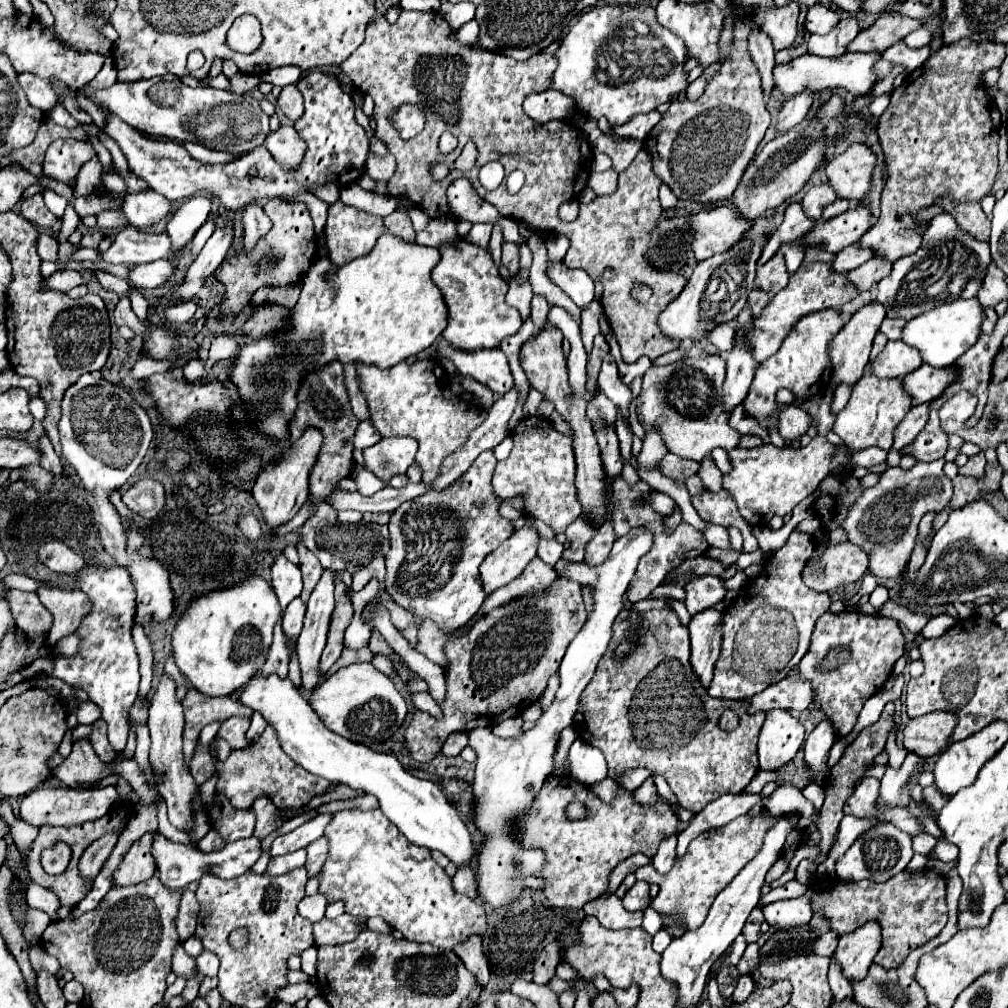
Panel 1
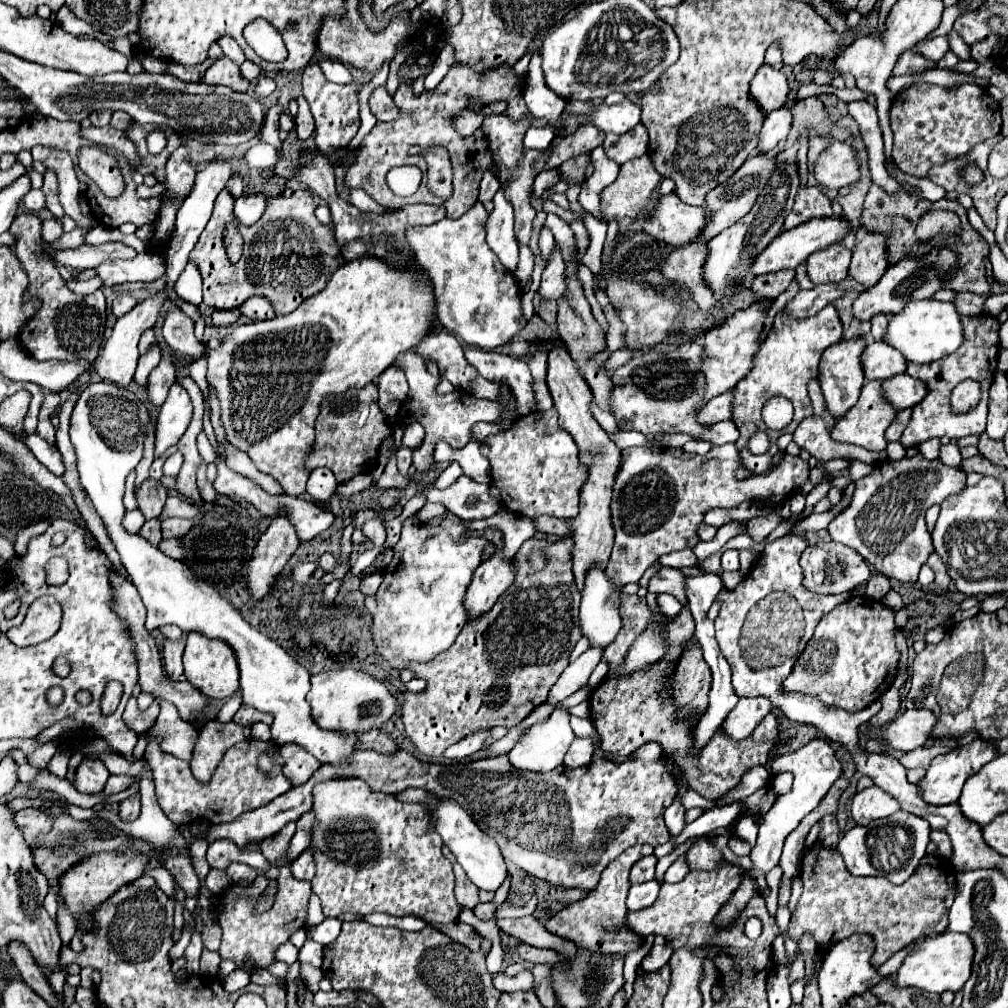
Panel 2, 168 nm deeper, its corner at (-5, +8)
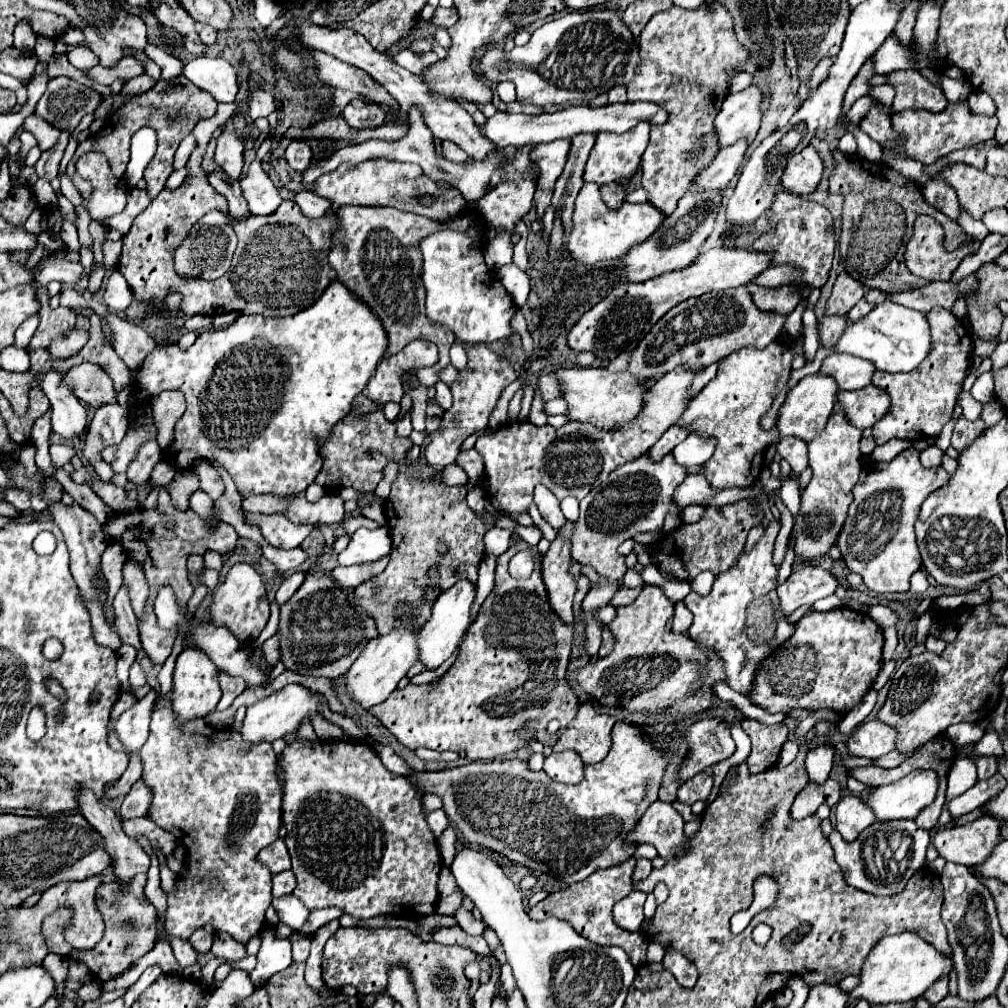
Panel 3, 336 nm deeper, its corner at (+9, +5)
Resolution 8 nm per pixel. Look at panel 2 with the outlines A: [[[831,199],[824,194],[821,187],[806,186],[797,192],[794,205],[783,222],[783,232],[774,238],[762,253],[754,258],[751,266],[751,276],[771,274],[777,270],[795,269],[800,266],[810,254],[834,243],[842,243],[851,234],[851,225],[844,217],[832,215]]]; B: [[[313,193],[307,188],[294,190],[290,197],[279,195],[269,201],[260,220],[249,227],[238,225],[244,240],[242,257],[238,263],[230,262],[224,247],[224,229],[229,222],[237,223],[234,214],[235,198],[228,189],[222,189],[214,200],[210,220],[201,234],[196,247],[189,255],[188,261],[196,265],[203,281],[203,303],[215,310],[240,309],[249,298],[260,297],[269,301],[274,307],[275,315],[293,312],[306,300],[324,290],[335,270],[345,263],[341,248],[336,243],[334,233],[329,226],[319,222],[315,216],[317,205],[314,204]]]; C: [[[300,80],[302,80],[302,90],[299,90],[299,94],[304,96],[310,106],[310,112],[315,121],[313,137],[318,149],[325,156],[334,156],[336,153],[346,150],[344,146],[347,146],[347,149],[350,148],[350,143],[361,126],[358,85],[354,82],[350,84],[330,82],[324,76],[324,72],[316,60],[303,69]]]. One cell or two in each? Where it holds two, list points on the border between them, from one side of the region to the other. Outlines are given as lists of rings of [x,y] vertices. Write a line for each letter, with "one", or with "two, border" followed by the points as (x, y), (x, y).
A: two, border (833, 215), (814, 217), (799, 225), (783, 229)
B: one
C: one

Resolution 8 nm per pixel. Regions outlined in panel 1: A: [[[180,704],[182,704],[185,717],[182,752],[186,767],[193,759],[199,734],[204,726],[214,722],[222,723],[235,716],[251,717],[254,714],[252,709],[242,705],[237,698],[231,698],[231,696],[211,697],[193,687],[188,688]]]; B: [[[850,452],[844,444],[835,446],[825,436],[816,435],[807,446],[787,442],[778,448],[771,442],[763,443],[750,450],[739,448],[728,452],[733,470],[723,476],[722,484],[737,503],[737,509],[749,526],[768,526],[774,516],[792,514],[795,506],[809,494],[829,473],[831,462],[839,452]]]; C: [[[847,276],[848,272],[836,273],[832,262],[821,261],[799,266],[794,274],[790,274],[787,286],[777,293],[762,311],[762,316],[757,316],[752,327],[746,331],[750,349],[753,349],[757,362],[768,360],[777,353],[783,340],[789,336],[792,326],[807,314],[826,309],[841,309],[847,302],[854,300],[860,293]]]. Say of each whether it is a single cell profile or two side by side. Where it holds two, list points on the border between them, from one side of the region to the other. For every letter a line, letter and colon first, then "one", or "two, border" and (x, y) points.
A: one
B: one
C: one

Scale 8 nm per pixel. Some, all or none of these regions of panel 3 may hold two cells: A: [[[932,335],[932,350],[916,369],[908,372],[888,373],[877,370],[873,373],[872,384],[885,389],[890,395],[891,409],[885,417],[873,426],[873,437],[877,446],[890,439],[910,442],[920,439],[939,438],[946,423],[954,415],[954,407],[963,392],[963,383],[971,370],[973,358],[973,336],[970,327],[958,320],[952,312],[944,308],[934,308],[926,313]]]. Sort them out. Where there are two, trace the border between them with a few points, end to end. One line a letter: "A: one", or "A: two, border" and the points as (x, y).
A: one

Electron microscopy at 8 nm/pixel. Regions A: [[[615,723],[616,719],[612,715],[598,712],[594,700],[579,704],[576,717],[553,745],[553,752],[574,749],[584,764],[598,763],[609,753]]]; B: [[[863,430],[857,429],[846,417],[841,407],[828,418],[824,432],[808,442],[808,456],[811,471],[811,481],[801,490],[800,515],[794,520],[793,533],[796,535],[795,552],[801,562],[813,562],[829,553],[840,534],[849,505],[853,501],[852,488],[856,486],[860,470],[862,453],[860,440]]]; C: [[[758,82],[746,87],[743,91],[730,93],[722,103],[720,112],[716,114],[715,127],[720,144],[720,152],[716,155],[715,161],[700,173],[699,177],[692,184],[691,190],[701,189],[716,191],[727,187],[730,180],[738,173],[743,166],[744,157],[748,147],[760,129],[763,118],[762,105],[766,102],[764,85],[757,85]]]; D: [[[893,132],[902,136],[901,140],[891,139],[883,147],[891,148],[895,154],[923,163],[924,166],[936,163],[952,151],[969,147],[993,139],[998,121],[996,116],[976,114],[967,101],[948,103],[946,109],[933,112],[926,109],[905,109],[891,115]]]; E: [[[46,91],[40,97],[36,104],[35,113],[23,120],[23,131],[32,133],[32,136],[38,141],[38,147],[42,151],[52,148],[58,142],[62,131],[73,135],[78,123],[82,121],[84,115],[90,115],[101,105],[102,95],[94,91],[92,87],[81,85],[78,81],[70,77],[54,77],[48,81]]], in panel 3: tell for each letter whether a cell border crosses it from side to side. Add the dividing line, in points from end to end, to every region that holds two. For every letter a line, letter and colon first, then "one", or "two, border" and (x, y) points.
A: one
B: one
C: two, border (749, 144), (744, 137), (740, 137), (733, 143), (721, 148)
D: one
E: two, border (34, 114), (55, 126), (60, 132)

